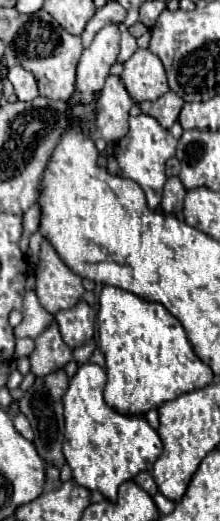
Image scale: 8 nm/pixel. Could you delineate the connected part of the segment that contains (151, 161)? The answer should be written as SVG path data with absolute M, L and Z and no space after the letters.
M139 114L139 116L131 116L129 118L129 132L127 136L123 136L113 152L115 152L115 160L121 168L121 176L123 178L129 178L129 180L135 180L145 196L147 196L147 206L151 210L155 210L161 202L161 194L163 194L163 184L167 180L165 176L165 160L169 160L171 156L175 156L175 146L177 146L177 140L171 136L169 130L165 130L153 116L147 116L147 114Z

